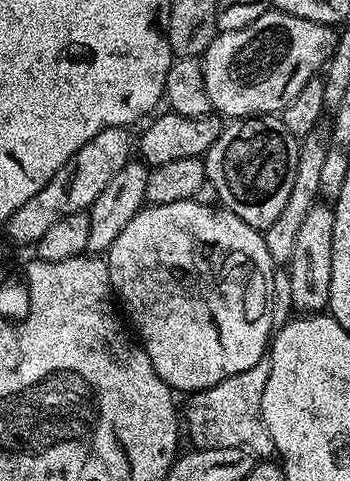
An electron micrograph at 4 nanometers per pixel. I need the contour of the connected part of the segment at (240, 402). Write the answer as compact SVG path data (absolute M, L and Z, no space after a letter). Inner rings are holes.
M263 357L252 369L244 369L244 373L236 373L232 377L224 377L216 385L212 385L203 391L193 392L184 407L184 427L190 430L190 439L195 448L204 449L228 449L229 447L245 448L246 443L254 439L254 434L260 431L260 416L262 413L262 398L264 397L264 385L268 385L269 358Z

